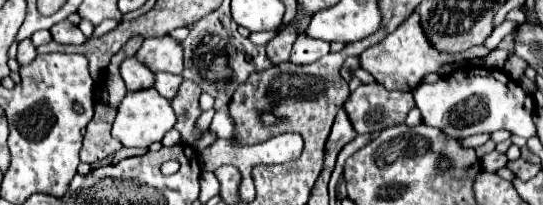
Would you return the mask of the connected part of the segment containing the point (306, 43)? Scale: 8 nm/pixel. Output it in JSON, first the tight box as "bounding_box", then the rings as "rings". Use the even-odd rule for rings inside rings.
{"bounding_box":[290,33,330,65],"rings":[[[304,33],[298,35],[292,53],[290,53],[290,63],[304,65],[304,63],[314,63],[320,57],[330,53],[330,43],[328,41],[318,41],[312,37],[306,37]]]}

